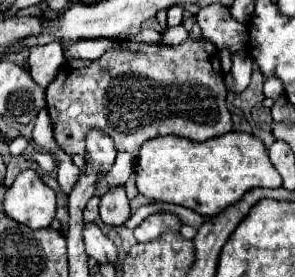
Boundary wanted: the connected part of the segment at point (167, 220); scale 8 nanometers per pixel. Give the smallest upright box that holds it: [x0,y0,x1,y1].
[133,213,183,243]

